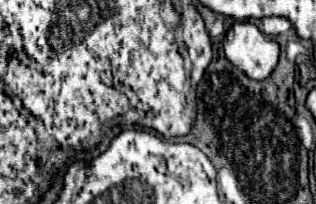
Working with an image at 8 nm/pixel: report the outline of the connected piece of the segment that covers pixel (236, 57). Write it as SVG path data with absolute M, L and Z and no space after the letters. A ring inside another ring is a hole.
M249 21L233 23L227 29L223 49L229 63L255 81L267 79L279 59L279 45Z

